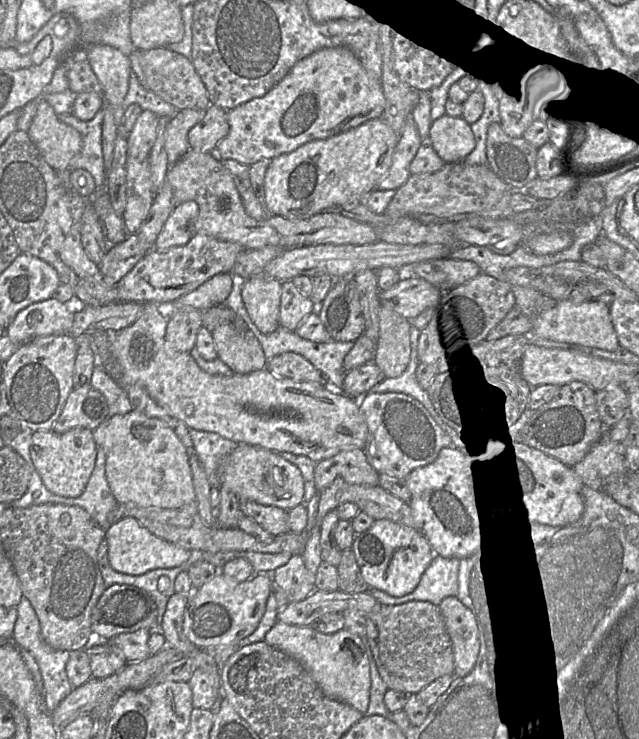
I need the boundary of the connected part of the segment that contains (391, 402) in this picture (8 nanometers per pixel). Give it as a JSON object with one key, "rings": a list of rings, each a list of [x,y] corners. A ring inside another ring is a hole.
{"rings":[[[368,392],[359,399],[359,406],[368,426],[368,436],[362,450],[379,474],[406,479],[415,469],[435,461],[442,448],[455,446],[426,407],[408,394]]]}

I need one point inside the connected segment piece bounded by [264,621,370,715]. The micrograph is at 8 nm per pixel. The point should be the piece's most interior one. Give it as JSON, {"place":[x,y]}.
{"place":[338,663]}

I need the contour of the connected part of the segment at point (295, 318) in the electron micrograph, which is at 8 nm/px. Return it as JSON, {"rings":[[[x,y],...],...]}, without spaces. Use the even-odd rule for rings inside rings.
{"rings":[[[292,281],[282,282],[279,323],[291,331],[313,312],[317,311],[317,304],[305,297]]]}

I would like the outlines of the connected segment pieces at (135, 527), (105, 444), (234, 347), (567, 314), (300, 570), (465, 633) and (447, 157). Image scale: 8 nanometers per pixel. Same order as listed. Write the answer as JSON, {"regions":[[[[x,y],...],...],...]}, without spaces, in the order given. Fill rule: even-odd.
{"regions":[[[[126,517],[111,524],[105,531],[111,567],[128,575],[141,575],[159,568],[173,568],[185,563],[190,551],[165,541],[143,527],[135,518]]],[[[131,410],[108,417],[93,437],[105,452],[106,479],[117,503],[174,509],[196,500],[188,451],[163,421]]],[[[241,319],[216,326],[211,335],[218,358],[234,374],[248,374],[266,368],[263,349]]],[[[561,300],[534,321],[534,334],[539,338],[567,343],[574,347],[615,351],[619,347],[617,334],[610,318],[609,305],[594,300]]],[[[301,554],[292,555],[291,559],[272,573],[274,586],[284,591],[290,603],[304,600],[315,589],[316,574],[312,574],[305,566]]],[[[456,597],[442,600],[439,610],[451,639],[454,676],[464,677],[475,666],[479,652],[479,630],[472,612]]],[[[441,116],[432,122],[428,137],[445,163],[463,161],[476,146],[471,124],[462,116]]]]}

